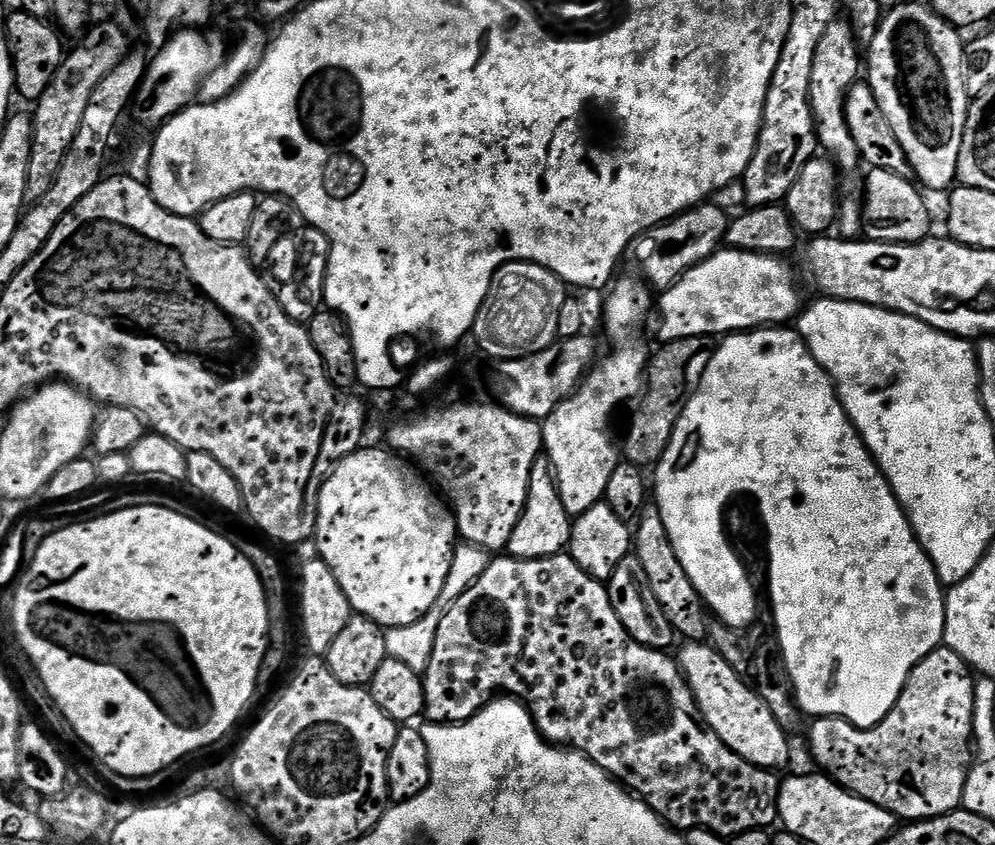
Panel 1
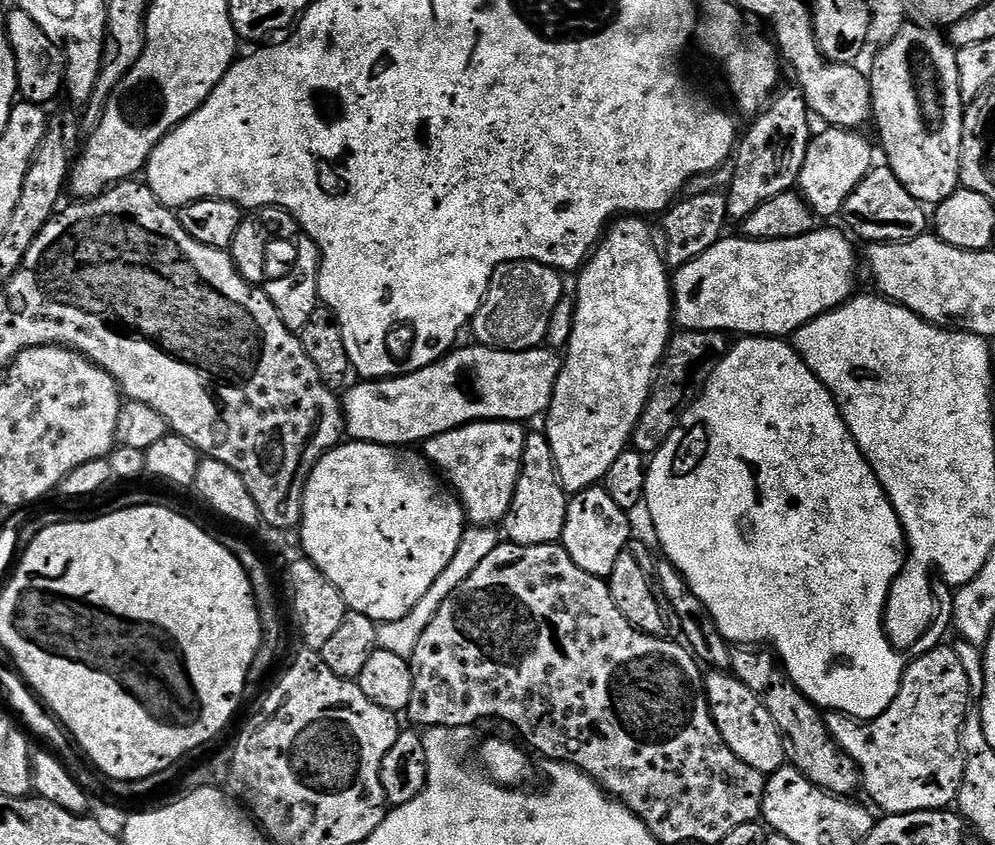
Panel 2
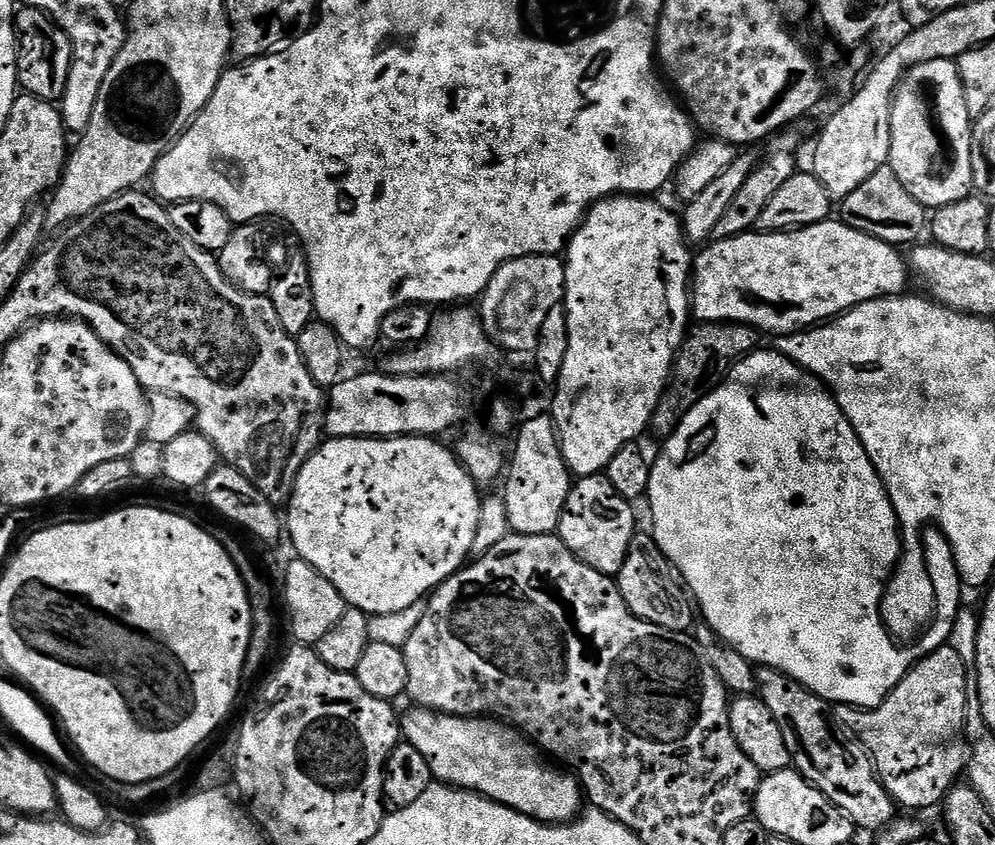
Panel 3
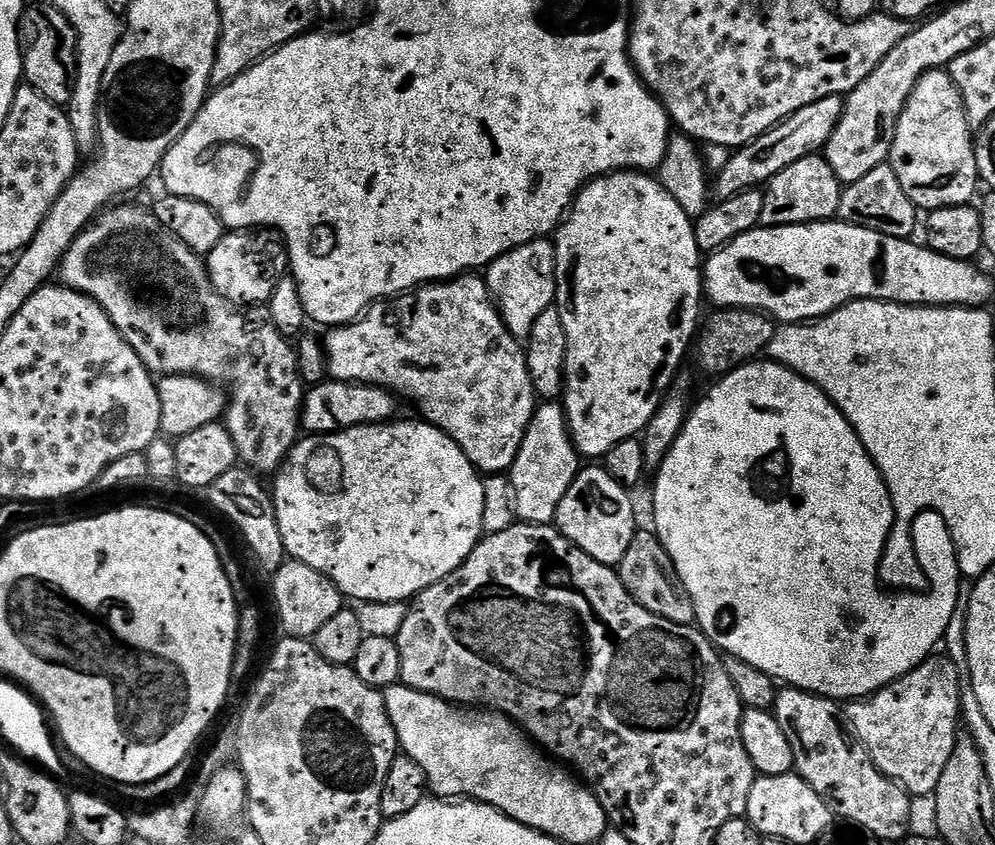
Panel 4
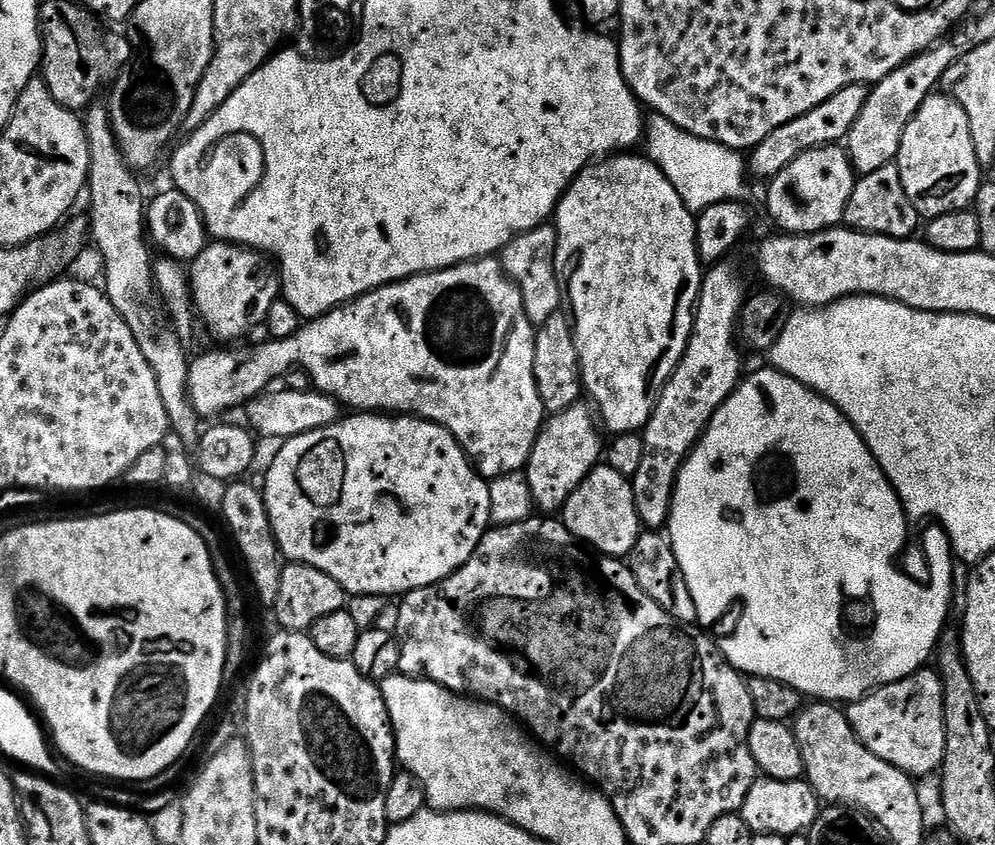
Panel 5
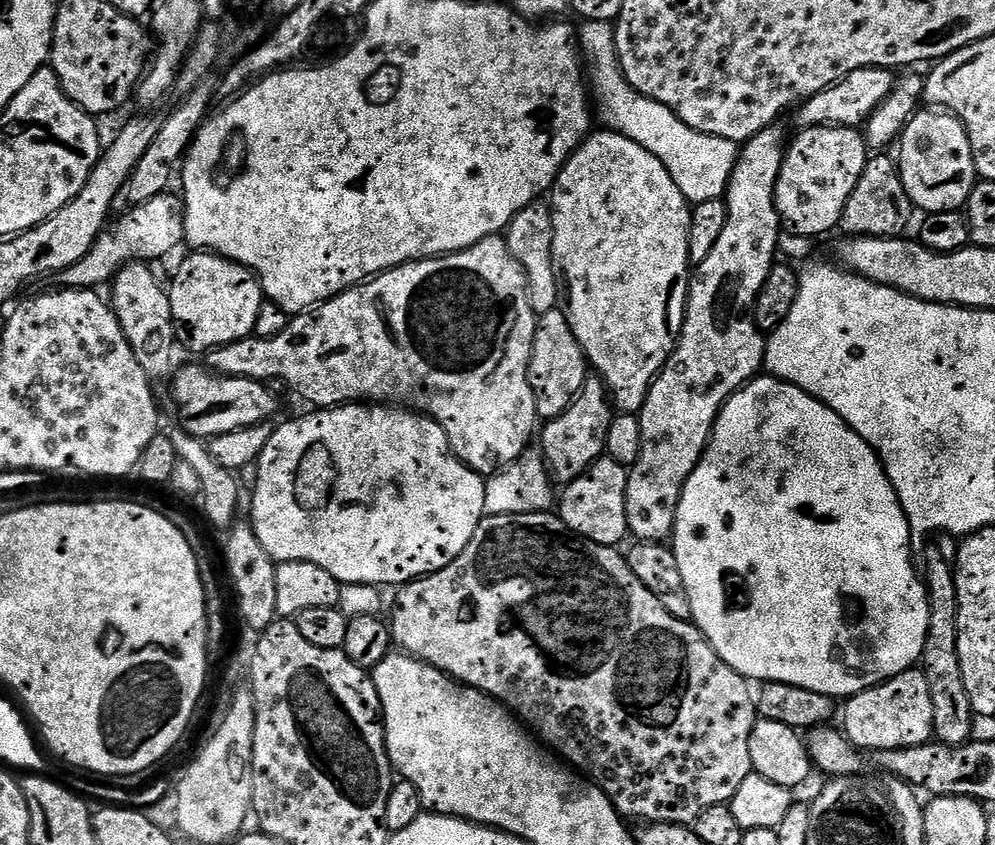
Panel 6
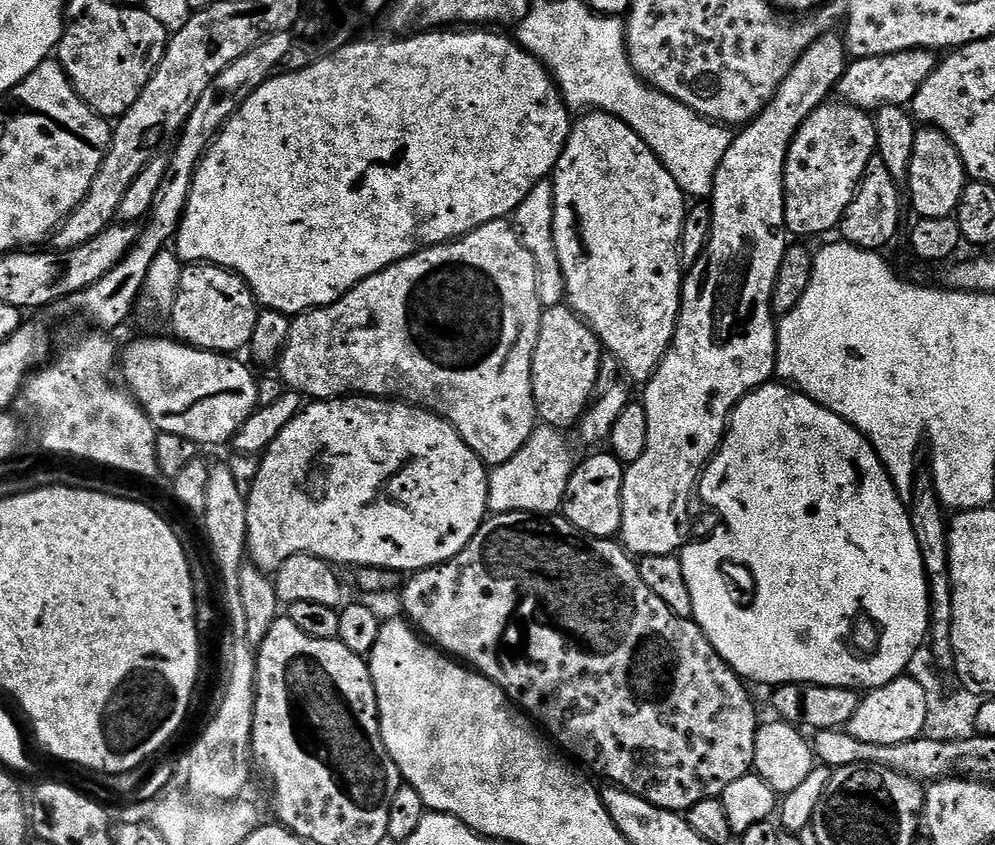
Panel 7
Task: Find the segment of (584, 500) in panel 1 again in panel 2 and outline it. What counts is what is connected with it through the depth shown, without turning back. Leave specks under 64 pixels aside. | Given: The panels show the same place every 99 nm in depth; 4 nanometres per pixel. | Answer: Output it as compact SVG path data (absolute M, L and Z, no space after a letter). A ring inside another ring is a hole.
M626 216L617 219L605 231L601 241L596 246L596 251L588 257L588 263L580 269L574 291L576 302L576 322L574 330L568 339L568 347L562 356L562 365L558 382L554 386L552 401L546 413L548 425L542 428L545 436L550 442L550 450L554 450L554 462L556 471L560 477L560 483L564 485L565 493L575 494L585 492L588 488L597 487L603 481L604 476L614 466L614 461L618 454L622 454L632 443L632 435L638 426L638 422L644 413L644 407L648 401L648 395L652 389L652 379L656 377L656 370L660 367L661 360L664 359L664 352L668 349L668 342L674 335L674 305L672 303L672 282L670 279L670 269L662 255L661 249L652 241L652 232L648 229L649 221L644 218Z

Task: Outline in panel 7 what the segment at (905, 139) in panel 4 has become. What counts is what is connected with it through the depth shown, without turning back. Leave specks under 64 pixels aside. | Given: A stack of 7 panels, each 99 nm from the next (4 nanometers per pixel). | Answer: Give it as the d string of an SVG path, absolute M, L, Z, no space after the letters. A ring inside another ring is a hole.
M921 127L914 140L914 158L910 162L910 170L906 187L912 195L912 208L917 217L942 218L953 215L962 198L964 185L970 177L964 170L964 163L950 138L937 128Z

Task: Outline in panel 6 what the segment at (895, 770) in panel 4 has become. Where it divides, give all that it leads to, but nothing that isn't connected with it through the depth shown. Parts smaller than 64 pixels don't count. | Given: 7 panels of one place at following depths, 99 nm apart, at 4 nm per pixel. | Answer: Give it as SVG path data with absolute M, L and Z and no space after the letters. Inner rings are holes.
M909 670L898 674L893 680L888 680L884 684L878 685L876 688L867 688L865 692L859 692L856 696L847 697L842 704L842 716L844 712L844 725L842 725L842 731L845 736L848 737L848 741L851 742L858 750L865 750L869 753L877 752L878 750L898 750L899 748L913 748L914 746L922 746L929 743L933 739L934 733L932 731L932 723L934 722L934 706L930 703L930 686L926 686L926 678L923 671Z

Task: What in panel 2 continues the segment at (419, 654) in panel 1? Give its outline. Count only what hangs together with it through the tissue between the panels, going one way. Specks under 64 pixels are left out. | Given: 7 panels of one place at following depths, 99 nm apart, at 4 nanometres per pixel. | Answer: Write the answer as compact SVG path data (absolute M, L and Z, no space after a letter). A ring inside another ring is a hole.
M465 527L462 542L458 542L458 550L454 550L454 558L450 558L446 570L442 570L442 574L438 574L434 586L430 586L430 590L426 590L426 594L422 594L422 599L418 602L418 606L414 606L414 610L410 610L410 614L406 614L406 618L398 618L398 622L386 622L385 624L376 625L379 647L390 650L390 654L410 658L419 644L419 639L425 633L426 626L430 626L430 622L434 622L434 614L438 614L438 609L441 608L442 602L446 602L446 598L450 598L450 594L454 594L454 590L458 590L458 586L462 586L462 582L466 582L466 578L470 578L470 574L474 574L474 570L478 570L478 565L501 542L501 533L495 527Z

